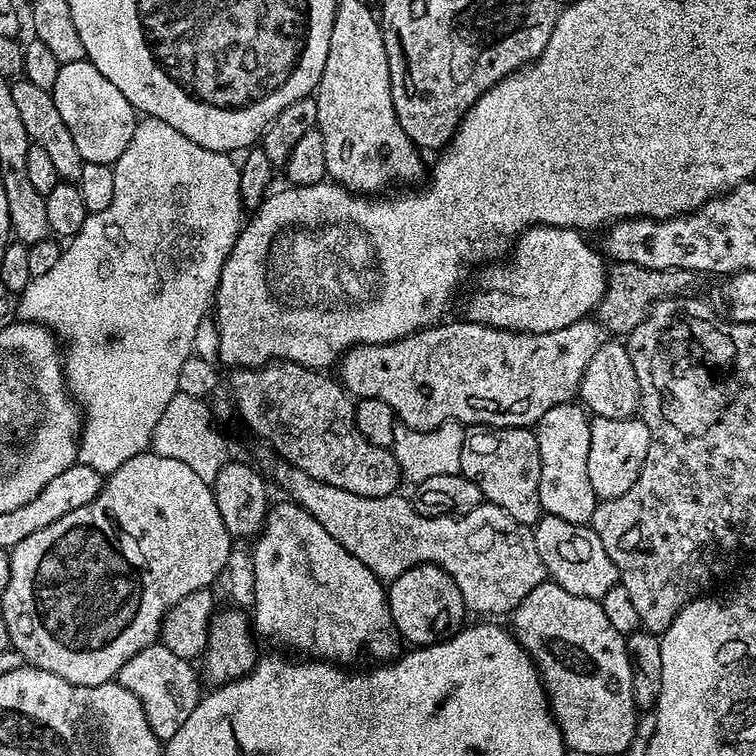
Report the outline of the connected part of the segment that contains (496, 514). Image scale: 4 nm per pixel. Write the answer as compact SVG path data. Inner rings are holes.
M276 458L273 461L272 476L276 479L277 486L285 492L283 495L309 512L322 524L330 538L350 550L350 554L354 554L354 558L358 558L358 562L366 565L381 581L396 580L403 572L416 568L419 564L436 564L446 570L446 574L454 578L458 590L462 590L465 609L469 613L485 612L488 615L485 617L488 618L500 618L496 616L503 612L504 615L511 614L522 602L522 598L526 598L526 594L534 590L534 586L545 583L546 573L542 558L538 554L535 531L529 525L510 518L510 514L506 514L506 510L498 506L482 502L464 516L428 514L428 517L424 517L423 511L416 512L417 505L411 499L403 500L400 494L378 498L350 494L350 490L338 490L338 486L326 486L326 482L310 478L306 470L298 470L298 466L288 460Z

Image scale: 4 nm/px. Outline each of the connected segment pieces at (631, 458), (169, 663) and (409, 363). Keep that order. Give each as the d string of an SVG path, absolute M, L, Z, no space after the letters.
M592 416L590 420L590 454L586 458L586 470L590 474L590 486L594 486L594 494L600 500L613 500L634 482L638 482L638 474L646 462L646 454L650 450L650 430L639 418L619 420L618 418L602 418Z
M154 643L138 650L126 666L122 666L118 677L118 683L142 702L142 710L146 714L146 722L150 722L150 730L161 742L167 742L178 734L182 722L190 718L190 714L198 706L202 695L201 677L194 669L193 661L178 658L165 644Z
M592 318L549 332L509 332L507 328L491 328L488 324L448 323L423 328L388 344L357 344L355 348L347 349L339 365L339 383L353 397L380 400L390 406L397 421L414 430L429 432L447 420L455 420L464 426L532 428L546 410L559 404L571 404L577 399L582 374L586 374L590 358L594 358L602 343L602 329Z

